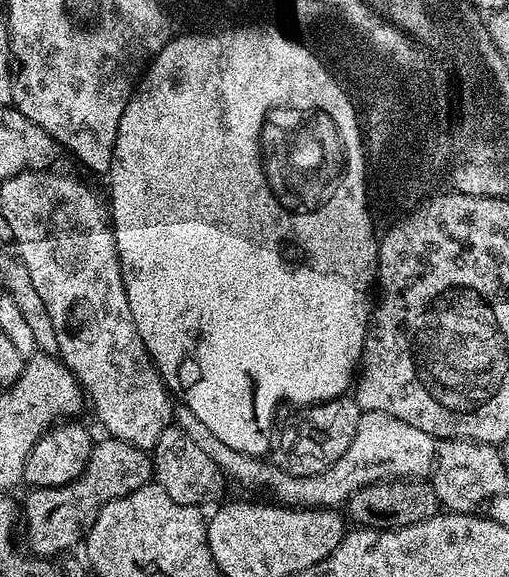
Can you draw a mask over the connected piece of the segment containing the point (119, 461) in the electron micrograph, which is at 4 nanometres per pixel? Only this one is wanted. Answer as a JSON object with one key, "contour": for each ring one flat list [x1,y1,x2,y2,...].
{"contour":[[107,435,104,441,96,440,91,447,89,463,85,471,73,483,61,487,30,490,27,502,21,505,21,521,27,524,27,545,36,557,54,558,54,553,63,553,82,542,93,527,97,515,113,499,121,499,153,477,153,461,144,450,133,447,116,437]]}

